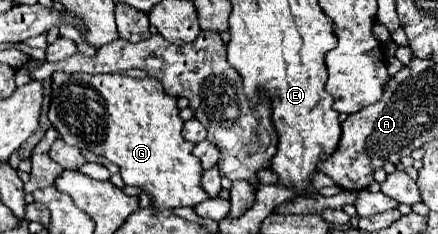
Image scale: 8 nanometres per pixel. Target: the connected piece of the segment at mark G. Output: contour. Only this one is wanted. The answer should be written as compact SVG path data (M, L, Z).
M128 69L108 75L70 75L56 71L52 75L52 97L48 107L48 119L58 131L60 139L74 147L86 147L94 155L102 149L102 155L120 167L126 185L136 185L154 197L154 209L176 209L176 207L196 207L196 203L208 199L200 191L200 161L192 153L194 145L182 137L184 121L180 119L180 109L176 97L168 95L160 81L148 77L142 69Z

